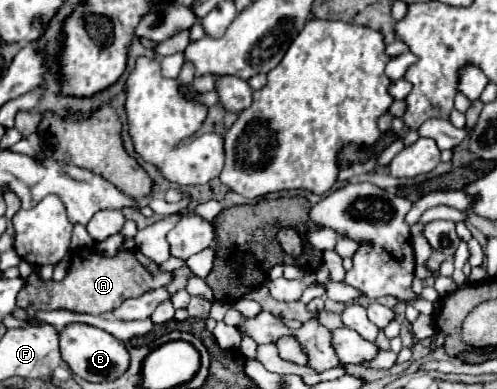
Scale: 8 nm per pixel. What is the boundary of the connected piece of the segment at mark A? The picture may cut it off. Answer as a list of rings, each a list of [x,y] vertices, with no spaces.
[[[76,249],[70,257],[70,269],[62,281],[42,281],[38,283],[36,273],[28,277],[28,285],[18,293],[16,305],[32,311],[50,311],[50,309],[68,309],[76,313],[100,315],[118,309],[126,299],[140,297],[146,291],[164,287],[172,281],[170,271],[162,271],[154,261],[146,259],[140,251],[122,251],[116,257],[108,259],[96,253],[94,249]]]

